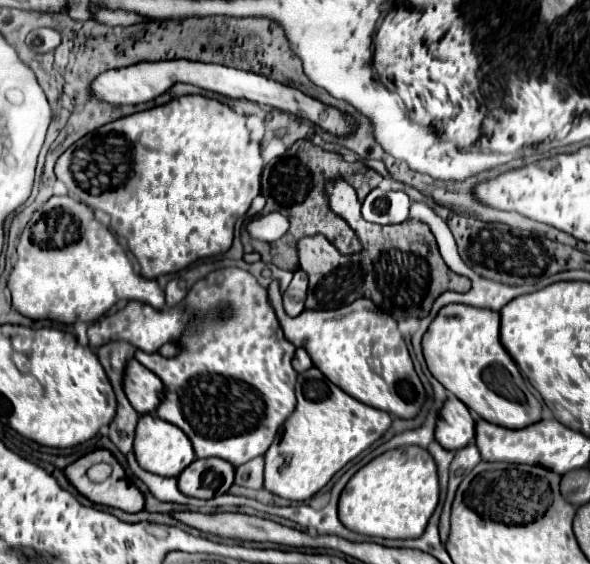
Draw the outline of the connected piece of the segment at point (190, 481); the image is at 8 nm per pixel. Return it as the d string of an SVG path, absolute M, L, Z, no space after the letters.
M195 459L177 475L177 487L187 497L211 499L215 495L227 493L227 489L233 485L233 477L235 469L225 459Z

